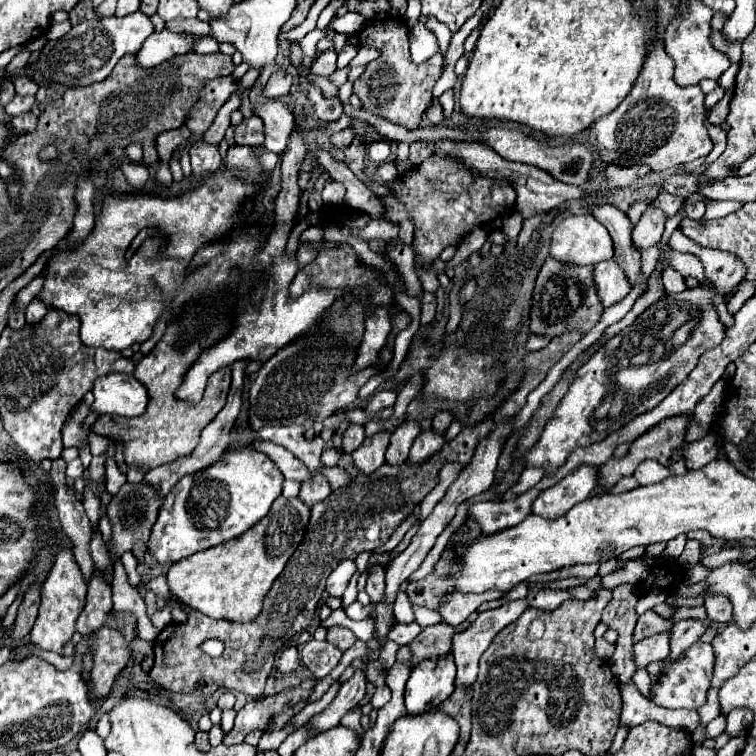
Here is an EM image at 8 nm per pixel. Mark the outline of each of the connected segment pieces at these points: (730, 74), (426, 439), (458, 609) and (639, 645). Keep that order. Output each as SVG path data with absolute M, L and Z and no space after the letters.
M731 64L731 68L727 70L727 72L723 72L723 76L719 78L719 86L721 88L731 88L733 84L735 84L735 76L737 76L737 72L739 72L739 66L737 64Z
M433 430L429 432L421 432L413 446L411 446L411 452L409 452L409 464L423 464L425 460L429 460L429 456L433 456L433 452L439 452L441 446L445 444L443 436L435 434Z
M455 592L455 594L449 594L443 598L439 612L447 624L457 626L457 624L465 622L469 618L469 614L473 614L475 608L479 608L483 602L499 600L503 596L505 596L505 592L483 592L483 594Z
M661 632L635 642L635 664L643 668L651 662L665 660L669 656L669 636L671 632Z

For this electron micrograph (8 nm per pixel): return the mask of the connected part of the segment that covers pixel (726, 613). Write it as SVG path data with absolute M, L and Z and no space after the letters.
M707 596L705 610L707 610L707 618L711 622L727 624L733 618L733 604L729 604L729 598L725 598L725 596Z

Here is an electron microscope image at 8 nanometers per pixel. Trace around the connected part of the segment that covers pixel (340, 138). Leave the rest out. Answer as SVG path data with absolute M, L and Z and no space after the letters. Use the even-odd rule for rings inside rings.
M347 128L343 130L343 132L337 132L332 135L331 141L335 144L335 148L339 148L339 150L343 150L343 148L347 148L352 141L354 140L356 134L352 128Z

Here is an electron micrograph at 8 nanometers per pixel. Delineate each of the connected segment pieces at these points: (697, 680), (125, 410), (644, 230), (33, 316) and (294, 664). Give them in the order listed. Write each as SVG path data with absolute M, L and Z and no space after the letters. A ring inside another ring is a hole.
M695 642L689 646L675 662L665 666L665 670L651 682L651 700L665 708L701 708L707 702L707 690L713 678L713 646L705 642Z
M111 372L95 380L93 386L95 402L93 410L99 414L117 414L117 416L141 416L147 408L145 386L125 372Z
M649 206L633 230L635 248L641 252L649 246L655 246L661 240L661 234L665 230L665 222L667 222L667 218L665 218L663 210Z
M33 298L33 302L27 306L27 310L25 310L25 316L27 316L27 324L29 326L35 326L35 324L39 324L43 318L45 318L45 314L47 314L47 308L45 308L45 304L41 304L41 300L35 300Z
M295 646L287 648L285 652L281 652L279 662L277 662L277 670L279 670L279 672L291 674L291 672L295 672L299 666L301 666L301 660L299 660L299 652L297 652Z

